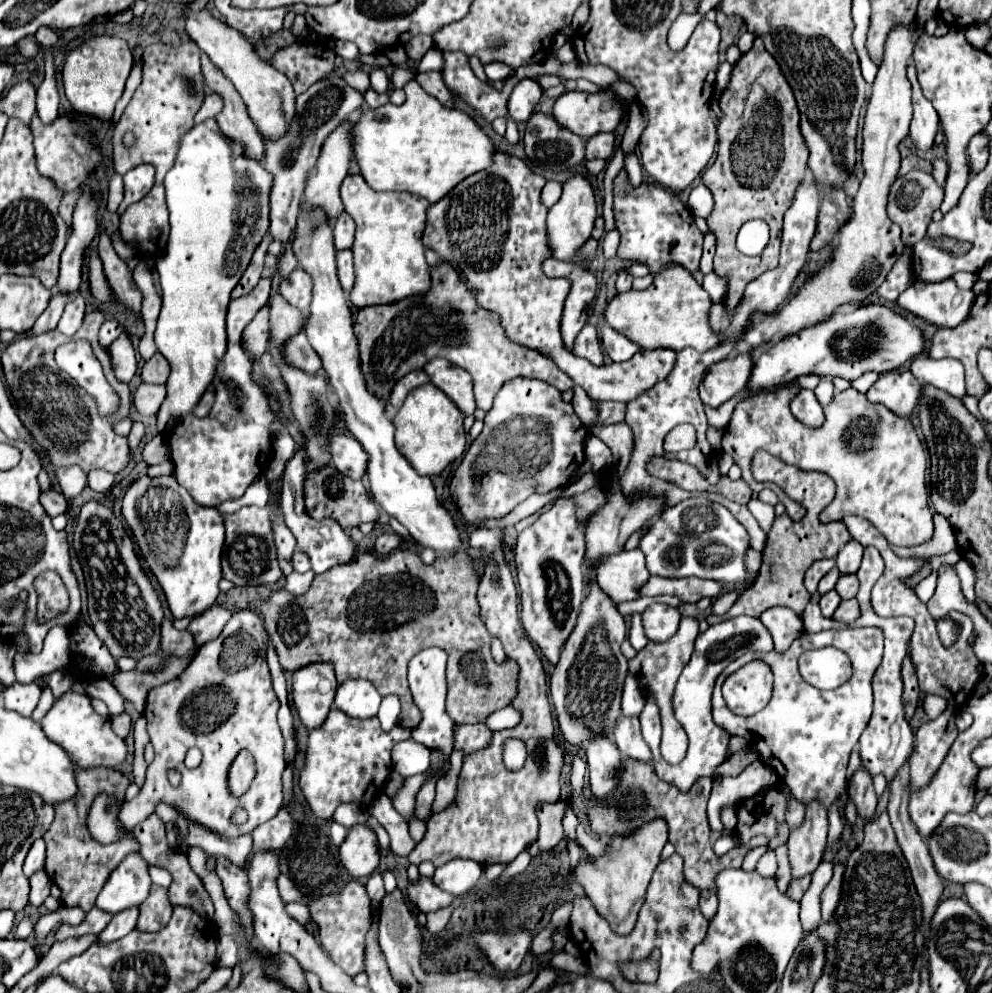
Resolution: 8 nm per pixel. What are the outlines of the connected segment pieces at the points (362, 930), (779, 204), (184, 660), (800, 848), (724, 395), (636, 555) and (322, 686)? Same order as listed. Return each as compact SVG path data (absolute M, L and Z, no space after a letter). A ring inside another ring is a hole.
M352 880L344 885L334 895L324 895L312 901L310 913L314 921L320 927L320 943L330 955L330 959L342 967L342 971L350 977L356 977L362 973L364 967L364 951L366 951L366 931L370 927L372 909L370 909L370 897L366 893L364 885L357 880Z
M756 37L754 47L742 55L742 59L734 65L732 79L728 89L720 97L720 107L724 111L724 117L718 123L718 155L712 167L708 167L702 175L702 181L708 185L708 189L714 195L714 209L710 213L708 227L714 231L718 243L716 243L716 257L714 257L714 271L728 277L728 297L726 305L734 307L740 303L744 285L752 279L758 279L764 271L778 265L778 253L780 253L780 235L782 235L782 217L786 209L790 207L796 187L804 179L806 161L808 161L808 149L806 141L802 141L800 133L800 113L798 105L794 101L794 93L784 79L778 63L770 53L764 49L762 39ZM762 217L770 225L770 243L758 257L746 257L736 249L736 235L746 219Z
M198 645L186 657L176 657L166 653L142 657L138 659L132 671L118 671L112 685L138 713L142 713L146 707L148 691L178 677L194 659L196 651L198 651Z
M818 801L806 805L804 823L792 829L788 837L788 861L794 879L814 873L824 855L826 833L828 833L826 809Z
M742 353L732 361L718 361L710 365L706 377L700 383L702 403L710 407L720 407L746 387L750 373L752 361L748 353Z
M640 549L612 555L598 567L598 583L616 603L638 599L638 589L648 581L648 577L650 573Z
M312 663L292 675L292 699L302 725L308 731L320 729L334 703L336 693L334 667L330 663Z

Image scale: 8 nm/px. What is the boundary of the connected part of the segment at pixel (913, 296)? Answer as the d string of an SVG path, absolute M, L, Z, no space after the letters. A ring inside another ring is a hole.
M952 279L942 283L916 281L896 299L898 307L936 327L958 327L974 303L972 291L962 291Z

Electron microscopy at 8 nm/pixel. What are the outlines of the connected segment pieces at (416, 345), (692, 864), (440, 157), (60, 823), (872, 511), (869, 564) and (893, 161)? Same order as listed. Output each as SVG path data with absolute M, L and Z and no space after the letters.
M440 263L440 267L432 271L432 289L426 295L408 297L392 305L360 309L354 321L354 335L358 347L362 347L360 369L366 387L386 403L398 379L414 369L422 369L436 357L444 357L472 375L476 405L484 411L492 407L500 385L514 377L536 377L554 385L558 391L566 391L574 385L570 377L544 355L508 341L502 333L498 315L476 305L458 271L448 263Z
M622 759L622 773L618 773L618 789L610 793L610 801L606 805L598 805L594 801L594 795L588 793L586 797L586 813L590 821L590 831L608 837L628 837L638 829L638 825L644 825L646 821L652 819L664 819L668 823L668 841L676 847L676 853L684 859L684 877L690 881L690 885L698 889L716 889L714 887L714 877L726 867L740 867L744 855L748 849L752 849L762 843L768 843L769 839L764 835L758 835L751 839L746 845L736 847L722 855L720 859L712 851L712 831L706 819L706 803L710 797L712 789L712 779L702 777L692 785L688 793L680 793L674 789L674 785L668 785L658 779L650 763L644 761L630 761Z
M414 79L409 81L403 90L406 94L404 105L386 103L378 109L366 107L362 111L362 115L352 127L354 161L360 167L360 175L374 191L408 191L428 199L430 203L436 203L462 179L490 167L494 145L472 117L462 111L442 107L442 103L436 97L428 95Z
M74 769L74 775L78 781L78 797L64 801L62 805L54 805L54 811L56 811L54 821L50 829L44 833L44 841L46 841L46 867L44 869L48 877L52 879L52 883L60 887L64 905L82 907L84 911L90 911L94 907L94 901L100 889L110 877L110 873L124 861L126 855L138 853L138 841L130 837L128 829L124 829L120 821L118 821L118 827L124 833L124 837L120 837L118 841L110 845L102 845L94 841L90 831L86 829L88 811L96 795L98 793L114 795L118 801L118 809L120 809L124 803L124 793L126 793L126 787L130 785L130 779L118 769Z
M793 385L760 393L738 403L732 413L722 437L722 449L734 457L736 465L742 469L742 479L752 491L758 493L771 488L786 505L786 513L794 521L800 521L806 515L806 509L796 501L790 501L780 487L758 482L752 477L752 457L762 449L802 471L820 471L834 479L836 495L820 513L822 523L860 515L868 519L886 541L890 541L890 545L908 547L928 543L934 535L934 523L926 491L926 455L914 425L908 419L896 417L884 405L868 403L864 393L850 387L836 393L836 399L824 409L824 425L820 429L808 429L790 411L790 401L800 390Z
M866 547L860 571L856 573L858 579L860 579L860 591L858 591L860 617L854 625L856 627L874 625L874 627L880 627L884 631L884 657L882 657L882 663L880 663L878 671L874 673L874 679L872 679L874 713L872 713L872 719L870 719L868 727L864 729L864 733L860 737L860 757L862 757L862 767L864 769L868 769L872 775L884 773L888 783L890 783L898 775L902 765L908 763L908 757L914 753L914 733L912 733L912 729L910 729L910 725L904 717L904 709L902 709L902 677L900 677L902 661L906 657L906 643L912 637L914 621L906 621L904 617L884 619L884 617L874 613L874 609L870 605L870 591L872 591L874 583L878 581L878 577L882 575L882 571L884 571L884 561L882 561L878 549Z
M896 27L886 41L884 61L878 69L876 81L872 85L872 95L864 115L862 127L862 165L864 179L860 181L860 189L852 199L852 215L838 231L838 243L830 261L826 261L818 273L808 277L804 285L790 297L790 301L778 309L778 313L754 313L750 325L744 331L740 341L748 343L752 349L768 345L778 339L786 339L796 335L806 327L814 327L826 319L830 319L840 305L860 303L868 295L872 295L878 285L890 273L894 261L904 251L904 243L900 239L900 229L886 215L890 185L898 177L900 169L900 141L908 135L908 125L912 121L912 89L906 77L906 61L914 51L916 39L922 33L922 27L916 27L916 33L910 33L906 27Z

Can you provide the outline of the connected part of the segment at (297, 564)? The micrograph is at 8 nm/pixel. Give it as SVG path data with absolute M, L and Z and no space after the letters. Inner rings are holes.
M296 551L294 553L292 565L294 565L294 571L298 571L298 573L306 573L310 569L310 561L308 561L306 553L302 553L302 551Z

